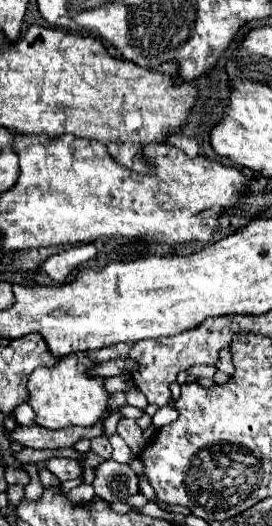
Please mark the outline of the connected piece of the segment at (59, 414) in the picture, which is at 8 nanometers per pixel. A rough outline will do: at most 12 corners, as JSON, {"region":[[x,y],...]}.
{"region":[[85,353],[29,377],[35,423],[95,425],[107,409],[105,377]]}

